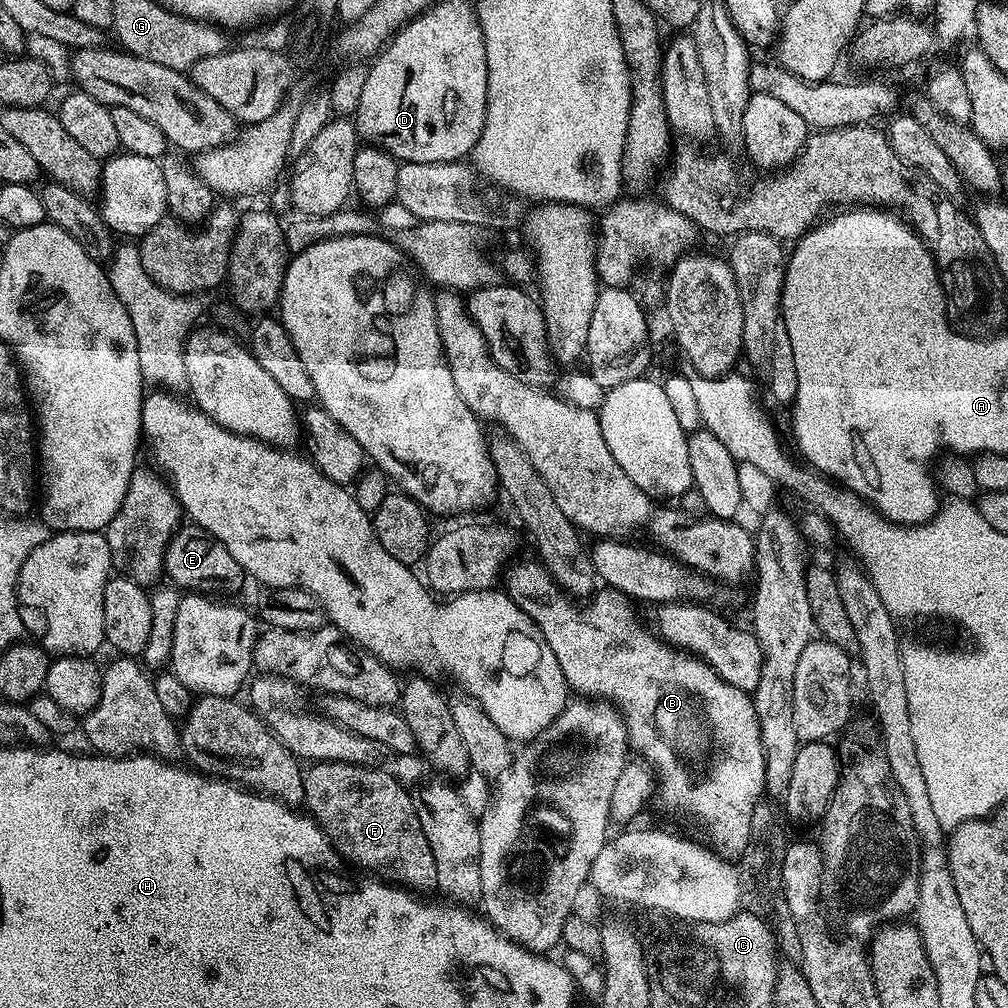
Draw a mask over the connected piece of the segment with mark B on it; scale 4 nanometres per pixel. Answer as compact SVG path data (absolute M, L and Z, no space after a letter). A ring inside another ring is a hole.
M533 558L533 560L524 560L521 564L515 564L513 563L507 569L506 575L503 577L503 591L507 592L508 597L529 616L534 622L534 626L538 626L538 630L542 630L542 638L546 638L546 646L550 646L550 650L554 650L554 658L558 658L558 666L562 666L562 674L566 678L569 689L584 698L603 698L605 701L614 702L625 720L625 725L628 727L628 743L631 751L633 753L644 752L643 759L651 765L653 772L658 777L658 796L665 800L665 806L677 808L680 812L689 812L692 816L696 815L708 827L709 841L707 840L707 843L711 845L717 855L731 862L736 860L735 856L743 857L748 851L752 817L758 811L756 799L765 795L764 747L762 746L758 716L752 705L751 695L730 686L699 656L679 651L673 648L672 645L664 643L659 636L649 631L645 625L644 629L636 621L636 612L632 609L635 608L633 601L629 600L626 594L622 594L616 588L601 587L598 595L589 599L585 603L589 604L583 608L580 605L583 603L577 602L573 597L569 596L557 584L556 579L548 573L548 569L544 567L539 559Z

